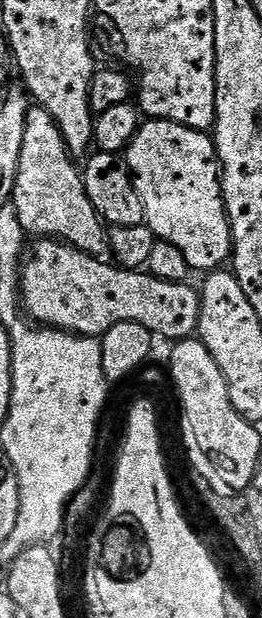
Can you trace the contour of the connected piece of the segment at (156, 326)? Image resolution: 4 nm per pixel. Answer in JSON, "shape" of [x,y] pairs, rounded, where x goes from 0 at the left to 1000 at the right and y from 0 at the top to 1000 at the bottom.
{"shape":[[[153,385],[141,393],[126,405],[118,400],[76,440],[76,479],[92,506],[126,523],[191,528],[206,534],[256,534],[267,540],[389,544],[435,531],[435,524],[508,521],[542,524],[588,544],[611,545],[615,540],[653,550],[729,547],[760,536],[763,479],[744,468],[729,469],[729,461],[603,453],[561,440],[469,435],[424,422],[385,421],[206,385]]]}

